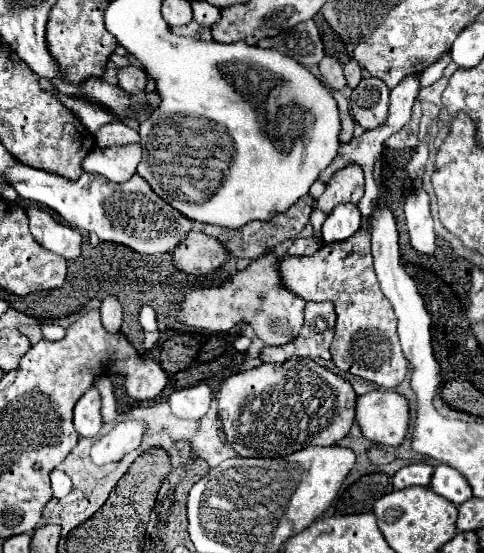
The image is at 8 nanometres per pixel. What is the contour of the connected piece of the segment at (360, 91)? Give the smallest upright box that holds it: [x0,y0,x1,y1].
[350,77,390,129]

